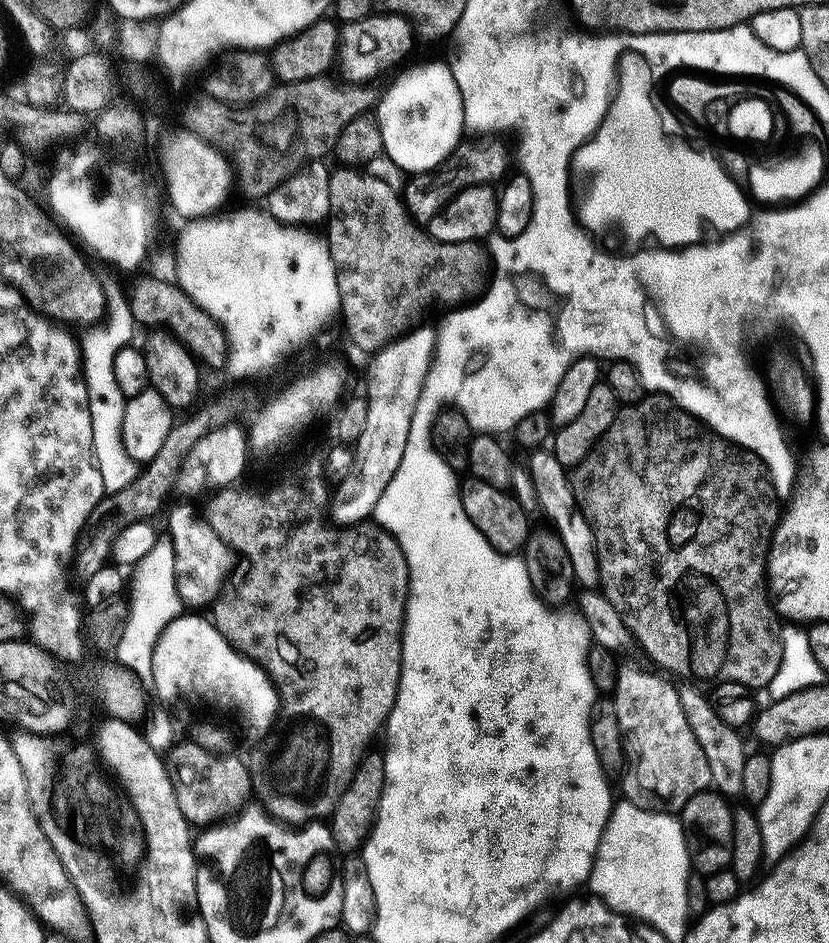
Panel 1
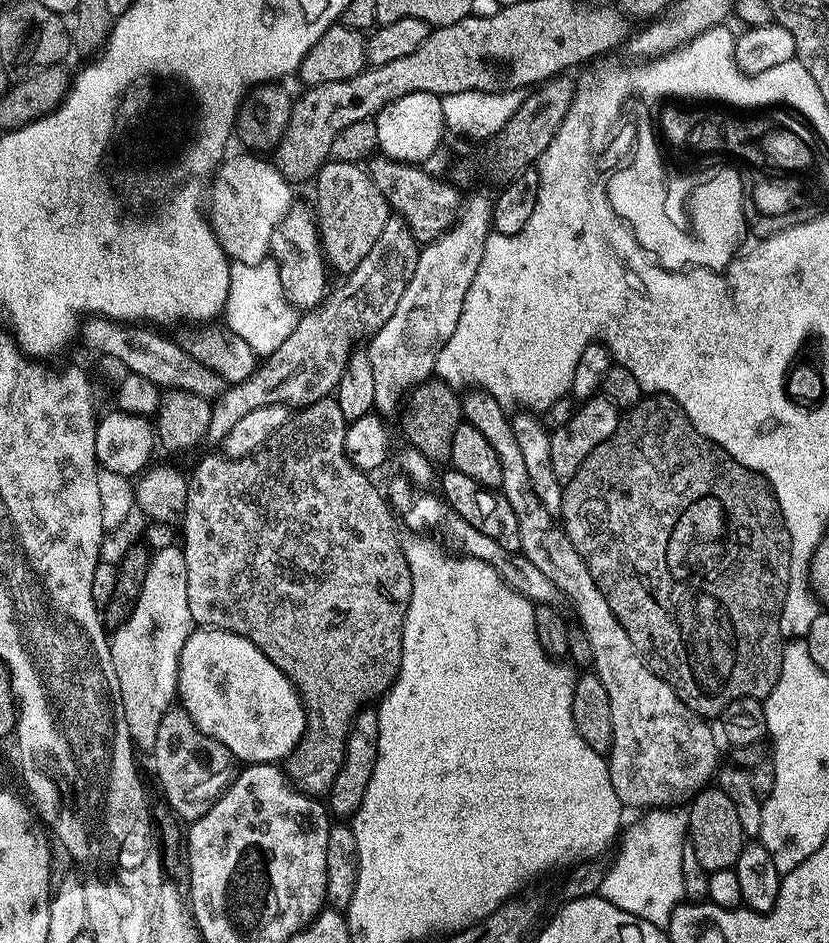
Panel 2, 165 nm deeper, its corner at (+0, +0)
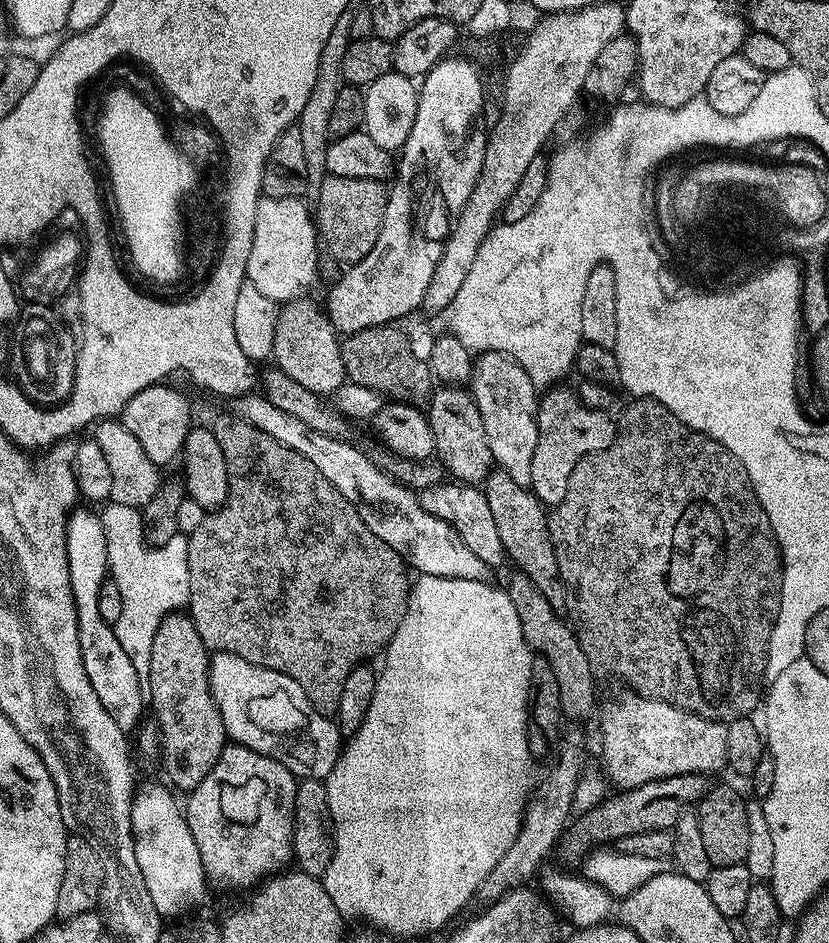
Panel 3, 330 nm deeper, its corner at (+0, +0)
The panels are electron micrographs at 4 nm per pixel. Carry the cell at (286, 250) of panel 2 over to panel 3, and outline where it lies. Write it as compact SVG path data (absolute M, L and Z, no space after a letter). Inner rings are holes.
M307 297L287 301L277 313L272 347L273 363L294 382L321 396L334 394L347 379L341 341L327 317Z

